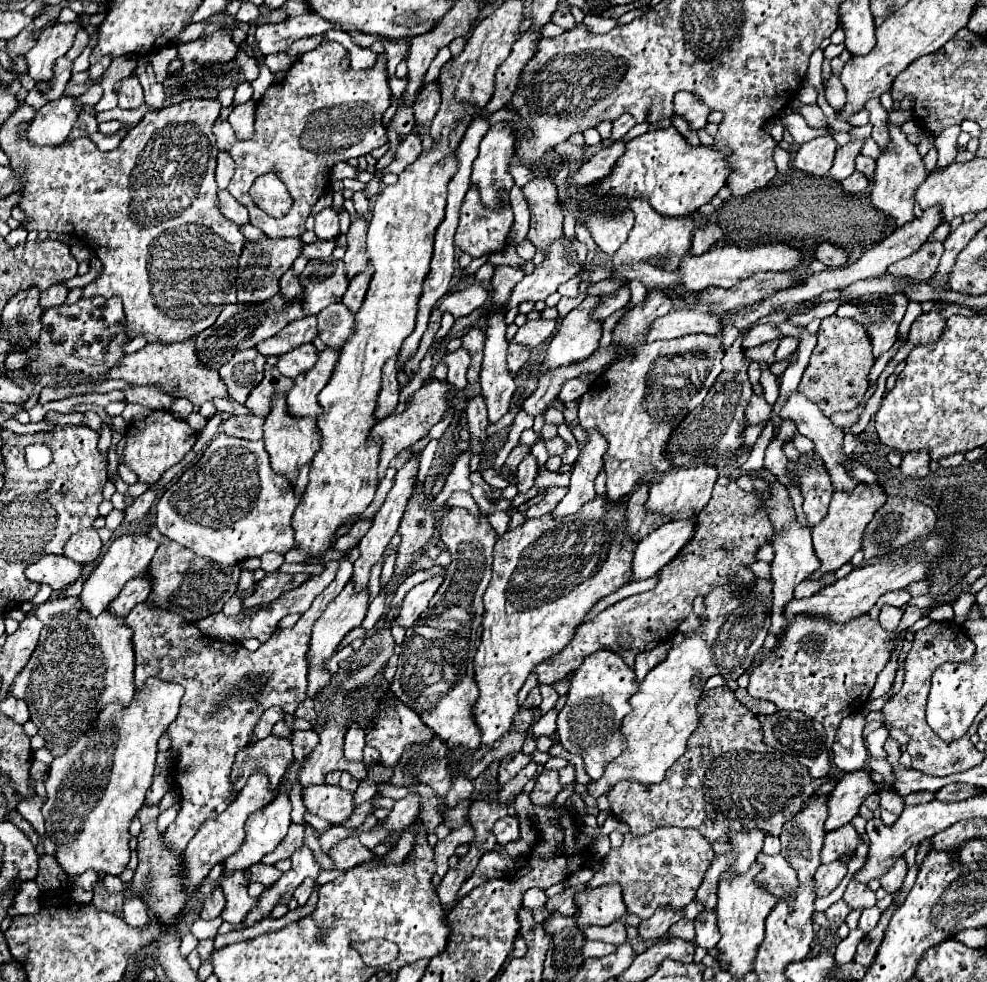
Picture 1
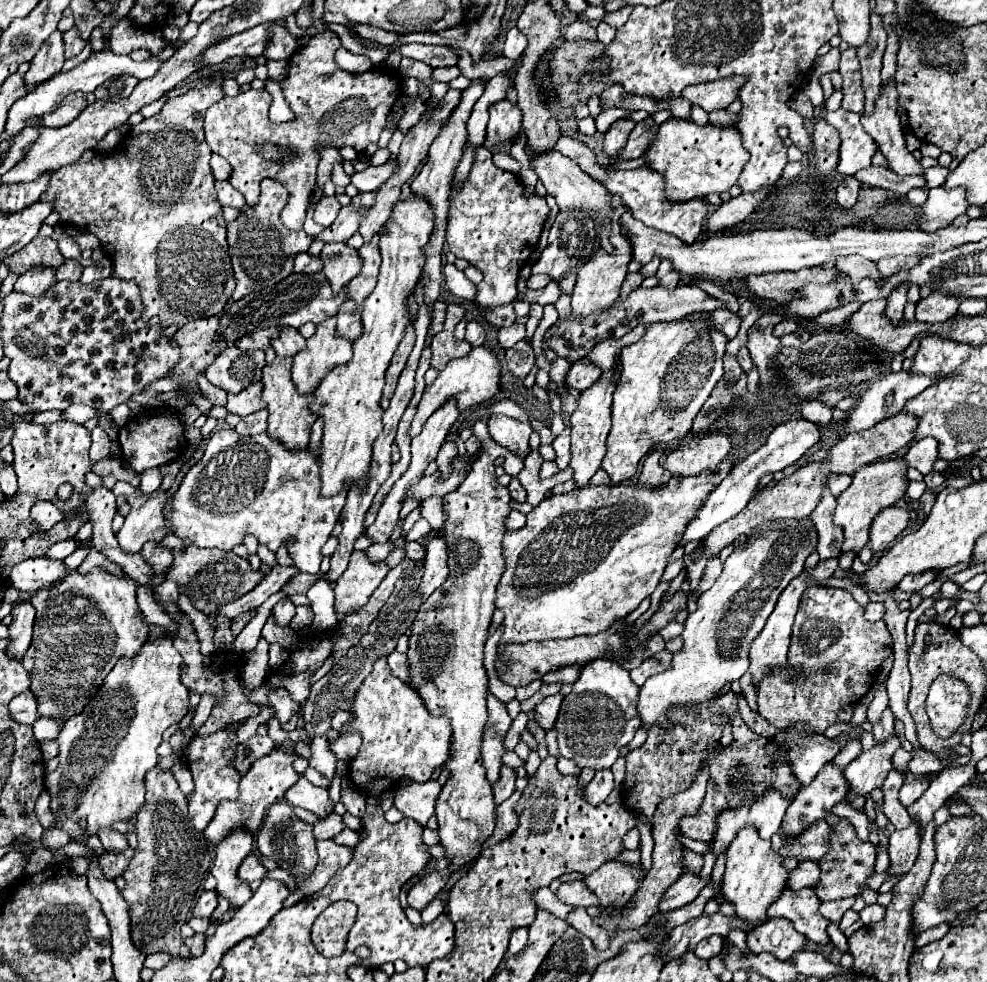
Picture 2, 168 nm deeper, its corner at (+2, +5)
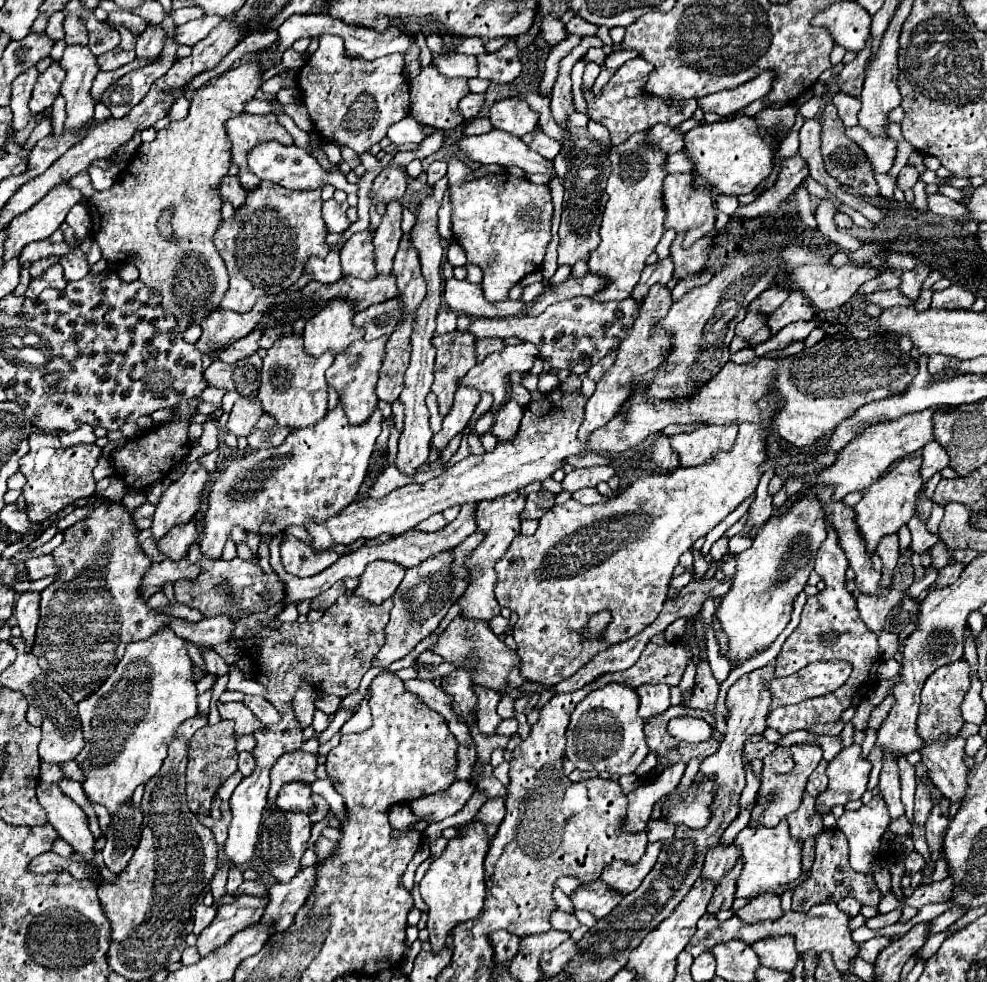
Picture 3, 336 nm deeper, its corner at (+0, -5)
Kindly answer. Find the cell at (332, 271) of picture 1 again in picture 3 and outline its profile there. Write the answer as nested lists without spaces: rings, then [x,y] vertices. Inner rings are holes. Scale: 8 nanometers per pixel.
[[[371,226],[363,232],[353,234],[341,248],[341,266],[343,272],[355,278],[373,278],[375,270],[375,252],[373,252],[373,232]]]

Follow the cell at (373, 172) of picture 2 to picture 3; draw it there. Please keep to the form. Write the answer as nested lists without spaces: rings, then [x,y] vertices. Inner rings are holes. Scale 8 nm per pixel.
[[[275,140],[269,142],[261,142],[257,144],[249,154],[247,154],[247,166],[249,170],[261,178],[261,180],[271,180],[283,188],[289,190],[307,190],[307,188],[321,188],[325,184],[335,186],[337,190],[343,190],[347,194],[357,194],[357,184],[349,184],[345,174],[341,170],[333,170],[333,172],[325,172],[317,160],[313,156],[309,156],[305,150],[297,148],[297,146],[283,146]]]

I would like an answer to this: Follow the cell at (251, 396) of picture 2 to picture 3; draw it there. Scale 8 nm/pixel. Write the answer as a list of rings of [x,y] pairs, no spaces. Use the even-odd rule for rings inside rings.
[[[237,400],[231,414],[229,414],[229,422],[227,422],[227,432],[235,434],[235,436],[249,436],[257,418],[263,414],[259,400],[251,402],[251,400]]]

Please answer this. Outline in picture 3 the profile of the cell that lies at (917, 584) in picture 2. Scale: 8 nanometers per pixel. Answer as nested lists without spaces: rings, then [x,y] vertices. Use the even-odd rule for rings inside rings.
[[[955,562],[955,564],[949,564],[949,566],[941,568],[941,570],[939,570],[939,578],[937,578],[937,582],[935,582],[935,588],[953,584],[953,580],[957,580],[957,578],[961,576],[961,572],[963,572],[965,566],[967,566],[967,564],[963,564],[963,562]]]

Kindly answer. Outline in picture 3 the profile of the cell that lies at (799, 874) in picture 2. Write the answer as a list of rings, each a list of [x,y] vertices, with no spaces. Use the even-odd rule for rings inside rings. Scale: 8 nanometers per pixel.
[[[771,892],[769,894],[759,894],[747,906],[739,908],[735,912],[735,916],[739,916],[747,924],[777,920],[779,918],[779,898]]]

